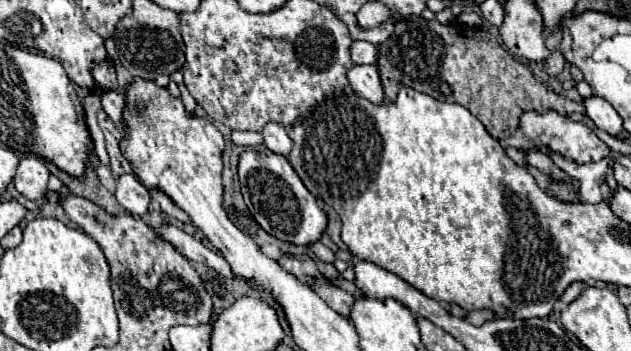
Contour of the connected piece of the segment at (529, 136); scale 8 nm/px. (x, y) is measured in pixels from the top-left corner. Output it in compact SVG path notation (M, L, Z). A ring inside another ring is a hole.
M526 111L520 117L520 125L514 135L502 141L504 147L516 147L522 151L542 151L542 153L556 153L564 159L574 161L576 165L584 165L588 161L600 161L610 155L610 149L604 141L600 141L584 123L574 123L570 117L560 115L556 111Z

